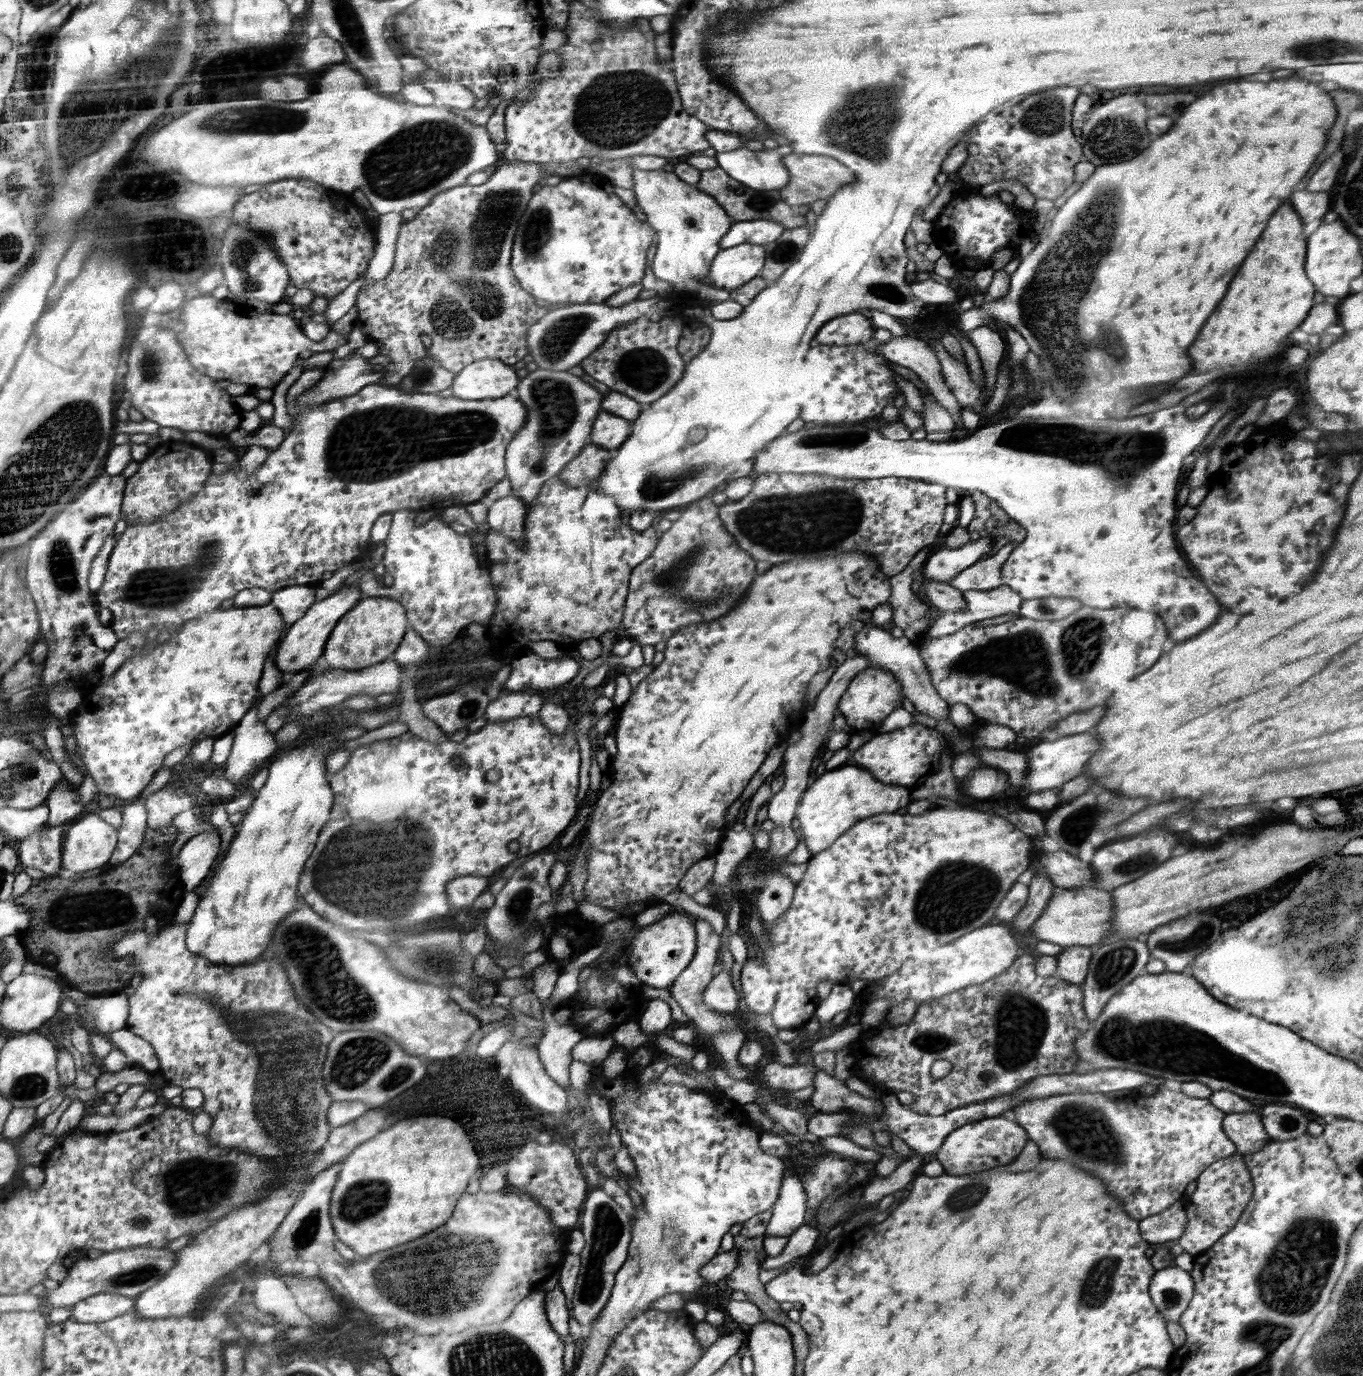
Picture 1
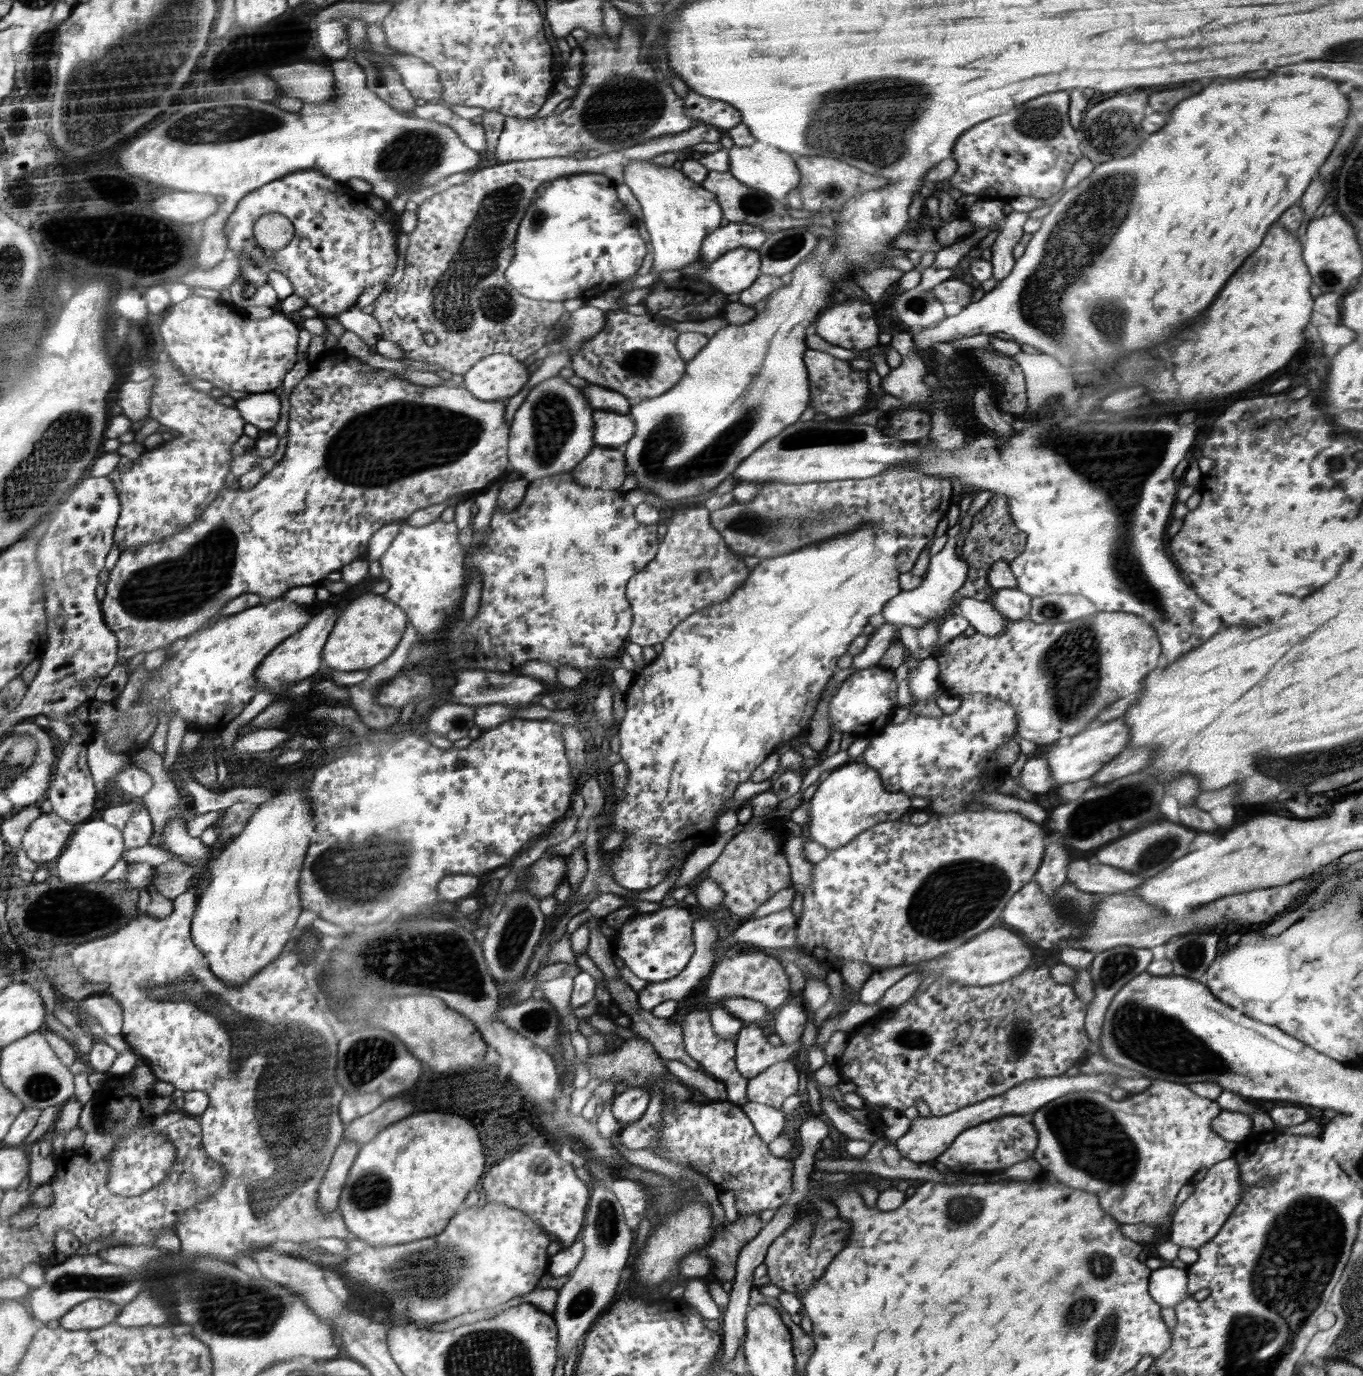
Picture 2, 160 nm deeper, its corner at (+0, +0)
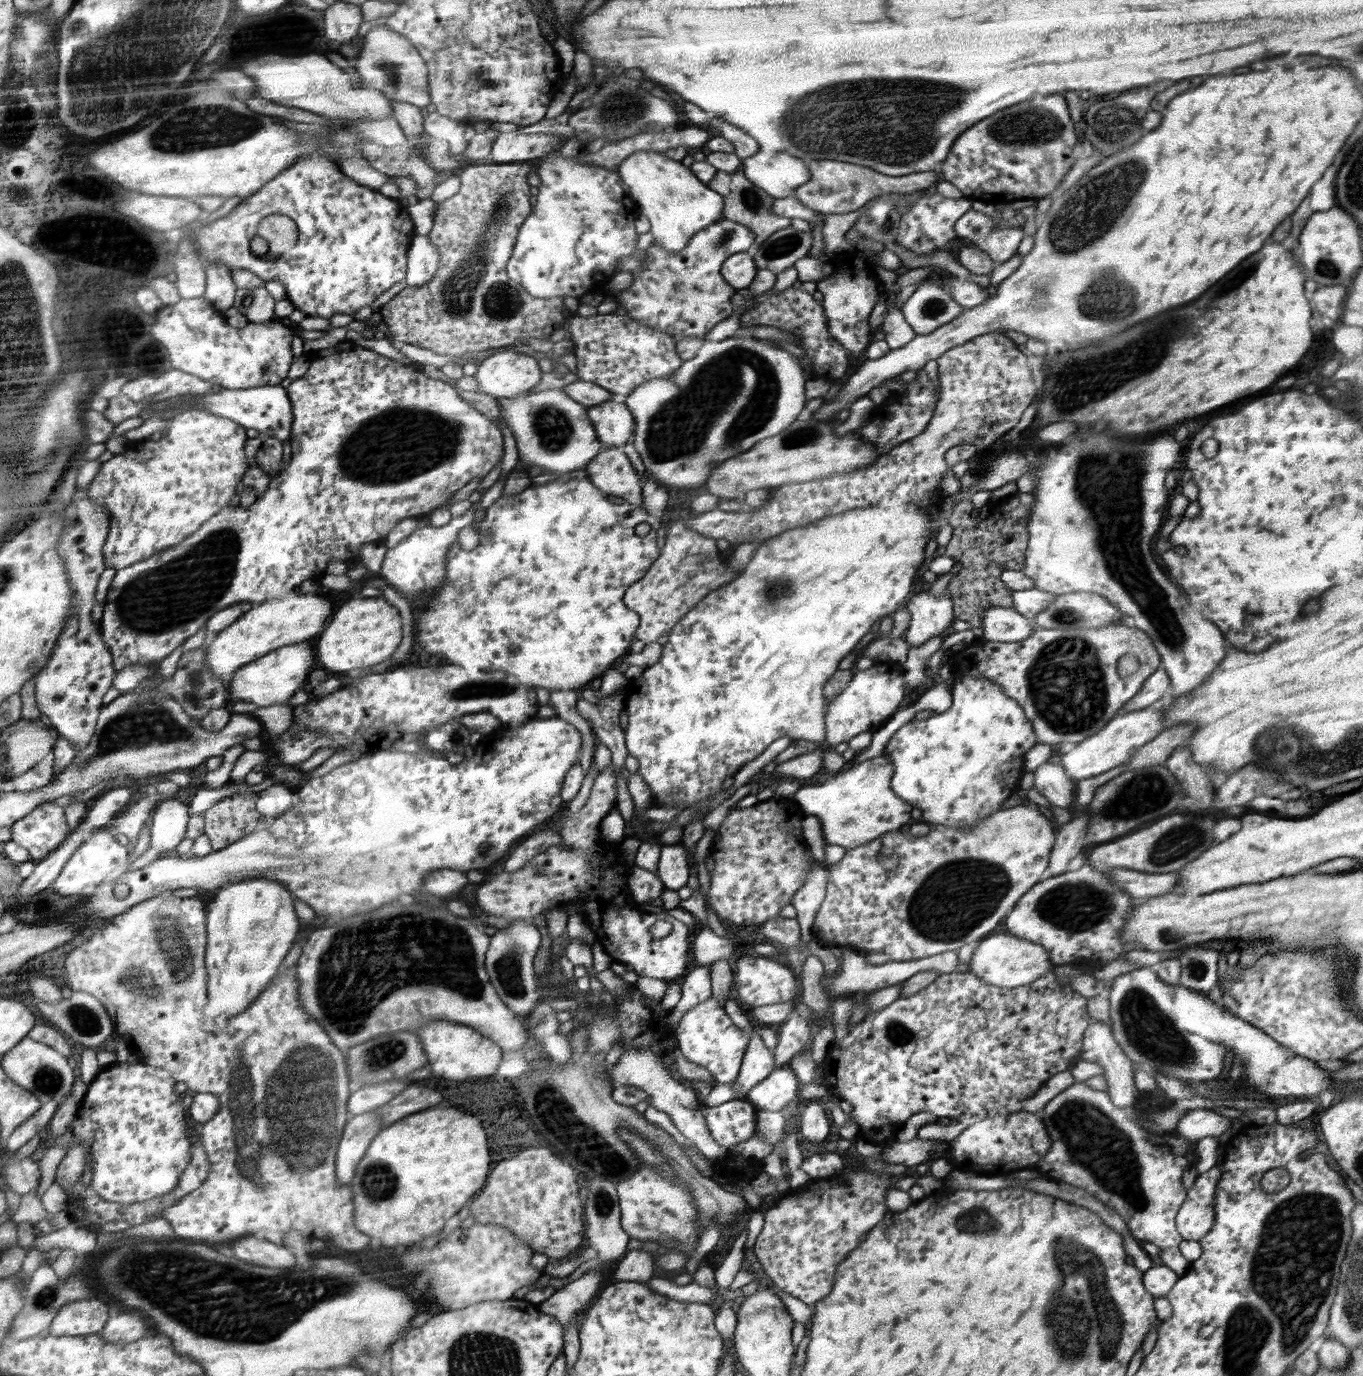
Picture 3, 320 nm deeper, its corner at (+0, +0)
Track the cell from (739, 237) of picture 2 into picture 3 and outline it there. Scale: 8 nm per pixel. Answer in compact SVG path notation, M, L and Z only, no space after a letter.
M720 219L708 225L706 229L699 230L694 234L686 247L679 251L667 251L656 241L649 246L646 252L646 258L639 269L633 270L634 281L626 290L616 292L611 296L619 302L619 311L626 312L632 316L632 319L642 326L653 328L656 332L671 334L676 342L682 341L682 338L695 336L696 338L705 338L706 334L718 324L729 318L734 312L732 298L736 289L732 287L721 275L721 268L724 261L732 254L751 252L754 249L755 233L750 227L732 219Z

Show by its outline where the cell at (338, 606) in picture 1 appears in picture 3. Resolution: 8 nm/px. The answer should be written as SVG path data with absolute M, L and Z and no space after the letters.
M310 642L283 646L282 649L276 649L244 665L231 678L227 692L234 701L252 702L259 707L280 703L289 704L294 692L306 682L306 676L312 670L312 660L314 660L314 648Z

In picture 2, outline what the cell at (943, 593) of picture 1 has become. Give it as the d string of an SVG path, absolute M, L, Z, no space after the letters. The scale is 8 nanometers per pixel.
M963 598L960 602L953 601L951 608L954 614L964 616L976 631L986 636L1000 636L1010 621L988 601Z

